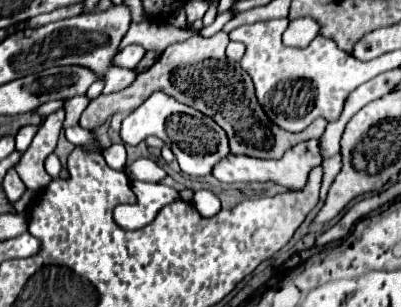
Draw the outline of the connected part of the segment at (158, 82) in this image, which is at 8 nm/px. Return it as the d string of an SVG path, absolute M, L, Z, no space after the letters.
M221 31L209 39L203 39L201 35L191 35L183 43L169 45L151 69L137 75L133 85L129 85L117 93L99 95L97 99L93 99L89 103L89 107L81 113L81 121L79 121L81 127L97 129L117 111L129 113L129 111L137 109L153 91L163 91L163 93L175 97L177 101L205 113L217 125L221 125L221 129L225 129L225 133L227 133L229 147L231 147L233 155L249 155L249 157L257 157L257 159L279 159L293 145L297 145L305 139L311 139L311 137L319 139L327 127L325 119L315 119L301 133L289 133L289 131L277 127L267 117L267 113L263 111L263 107L259 105L259 101L255 97L251 77L237 63L231 63L225 57L227 43L229 43L229 37L227 37L227 33Z

